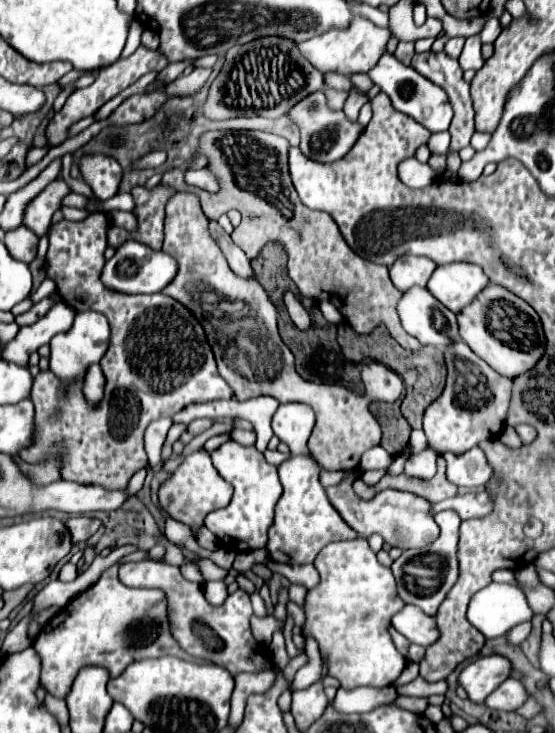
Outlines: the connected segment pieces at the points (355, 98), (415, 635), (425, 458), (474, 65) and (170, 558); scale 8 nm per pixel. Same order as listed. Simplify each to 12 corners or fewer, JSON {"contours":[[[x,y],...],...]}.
{"contours":[[[356,88],[348,92],[344,112],[350,120],[358,118],[358,110],[368,96]],[[412,604],[392,618],[392,626],[412,644],[440,638],[436,618]],[[430,448],[412,454],[404,474],[428,480],[438,454]],[[466,38],[460,54],[460,66],[464,70],[480,70],[480,38]],[[177,546],[166,549],[166,563],[181,567],[185,562]]]}

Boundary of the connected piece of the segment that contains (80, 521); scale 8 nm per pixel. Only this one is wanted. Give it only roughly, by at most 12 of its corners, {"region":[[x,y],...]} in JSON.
{"region":[[76,516],[64,522],[72,542],[86,542],[102,522]]}

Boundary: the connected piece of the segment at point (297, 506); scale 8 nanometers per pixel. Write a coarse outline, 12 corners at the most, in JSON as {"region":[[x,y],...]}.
{"region":[[318,462],[278,466],[284,492],[266,544],[274,562],[312,564],[358,538],[332,508]]}

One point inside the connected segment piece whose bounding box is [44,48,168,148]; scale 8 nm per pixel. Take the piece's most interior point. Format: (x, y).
(84, 102)

